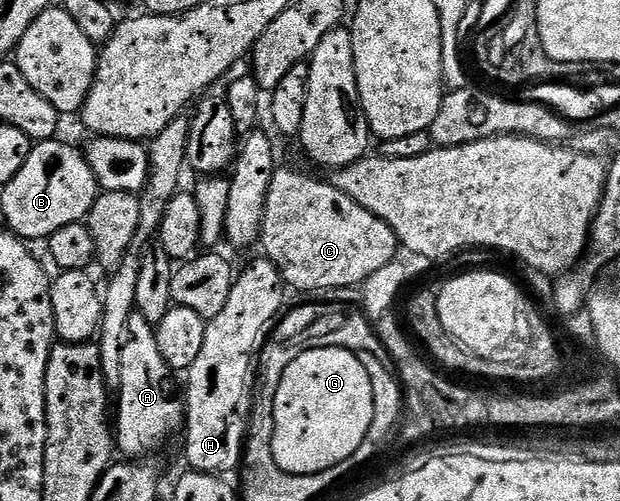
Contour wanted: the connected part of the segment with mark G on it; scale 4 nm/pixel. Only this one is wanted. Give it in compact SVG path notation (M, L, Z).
M344 346L305 351L283 373L273 406L273 456L292 475L314 475L331 469L359 449L371 429L374 402L366 369Z

